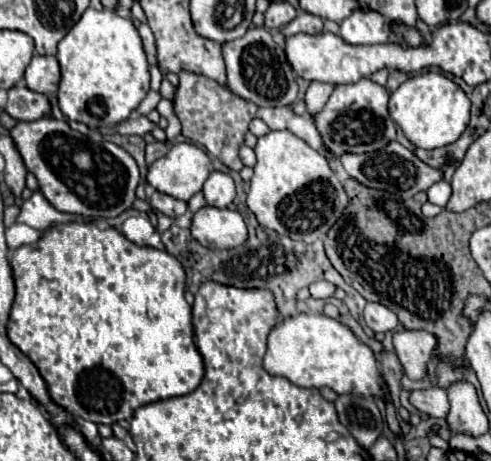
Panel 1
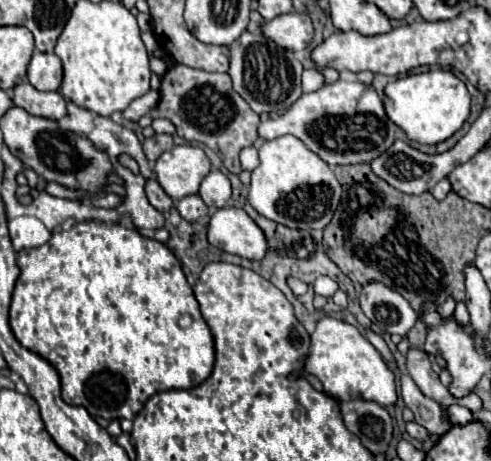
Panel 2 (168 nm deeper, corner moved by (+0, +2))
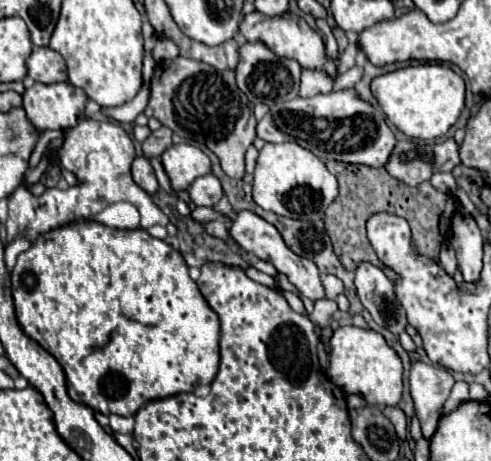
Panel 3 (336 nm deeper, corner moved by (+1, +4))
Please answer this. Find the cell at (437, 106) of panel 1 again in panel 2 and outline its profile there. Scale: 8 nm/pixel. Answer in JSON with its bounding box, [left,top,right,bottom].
[384,69,470,145]

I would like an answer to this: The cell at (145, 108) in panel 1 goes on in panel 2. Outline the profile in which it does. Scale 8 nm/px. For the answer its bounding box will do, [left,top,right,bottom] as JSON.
[122,89,160,121]

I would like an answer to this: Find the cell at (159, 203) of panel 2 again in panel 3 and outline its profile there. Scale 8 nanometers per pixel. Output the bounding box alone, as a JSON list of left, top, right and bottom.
[131,157,159,195]

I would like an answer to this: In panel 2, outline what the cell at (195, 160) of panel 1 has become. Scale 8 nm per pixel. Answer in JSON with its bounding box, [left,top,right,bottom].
[156,145,210,201]

